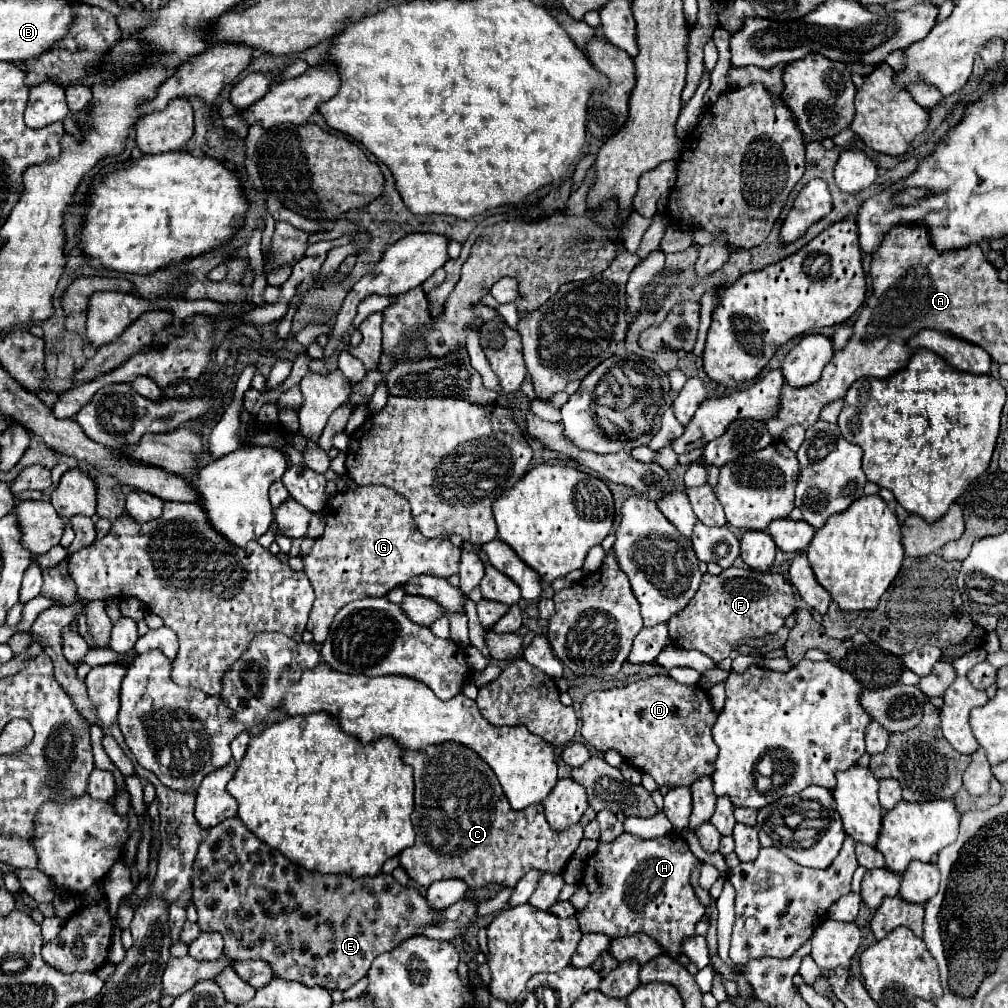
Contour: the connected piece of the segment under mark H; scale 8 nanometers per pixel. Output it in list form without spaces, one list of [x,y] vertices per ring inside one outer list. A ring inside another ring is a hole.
[[[622,832],[614,842],[598,842],[596,852],[586,860],[582,872],[582,884],[590,892],[590,902],[586,904],[586,908],[576,912],[582,932],[600,932],[610,938],[644,932],[652,936],[668,956],[678,958],[682,954],[682,942],[696,936],[696,922],[706,912],[694,888],[690,886],[690,872],[698,864],[698,858],[694,858],[694,854],[676,834],[642,840],[634,834]]]

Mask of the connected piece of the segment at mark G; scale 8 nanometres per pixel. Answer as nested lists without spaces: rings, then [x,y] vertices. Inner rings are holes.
[[[378,484],[338,492],[328,500],[324,518],[324,534],[308,554],[302,554],[304,572],[316,592],[308,620],[314,642],[326,640],[334,614],[356,598],[386,596],[392,588],[402,588],[402,584],[418,574],[448,578],[458,572],[462,550],[450,538],[430,540],[420,534],[408,500],[392,488]]]

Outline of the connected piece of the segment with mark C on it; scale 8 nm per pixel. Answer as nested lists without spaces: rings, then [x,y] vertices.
[[[432,744],[430,748],[422,748],[422,752],[404,750],[402,762],[414,770],[416,790],[412,824],[416,832],[416,844],[400,854],[400,866],[424,888],[430,888],[430,884],[436,880],[448,878],[464,880],[468,888],[482,888],[486,884],[512,888],[530,870],[560,874],[584,838],[584,827],[580,822],[562,832],[554,832],[554,828],[550,828],[546,822],[542,804],[528,806],[520,812],[512,810],[492,768],[462,744]]]

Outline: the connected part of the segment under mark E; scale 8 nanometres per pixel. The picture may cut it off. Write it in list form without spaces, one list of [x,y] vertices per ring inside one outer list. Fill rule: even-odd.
[[[230,818],[224,820],[222,824],[218,824],[216,828],[208,830],[206,840],[200,844],[200,850],[196,854],[194,860],[194,872],[192,872],[192,902],[198,910],[198,926],[202,932],[218,932],[224,938],[224,954],[230,956],[232,960],[264,960],[266,964],[270,964],[274,976],[284,978],[284,980],[298,980],[306,986],[322,986],[326,990],[346,990],[352,984],[356,984],[360,978],[364,978],[370,970],[370,964],[376,956],[390,952],[392,948],[396,948],[400,942],[404,942],[406,938],[422,932],[428,924],[434,924],[434,920],[438,918],[440,912],[432,912],[426,906],[426,900],[418,894],[418,890],[414,888],[406,888],[400,886],[392,876],[388,874],[378,874],[378,876],[364,876],[358,880],[348,878],[346,874],[316,874],[316,872],[308,872],[300,866],[296,866],[294,862],[290,862],[288,858],[282,856],[282,852],[270,848],[268,844],[264,844],[262,840],[258,840],[244,824],[240,818]]]

